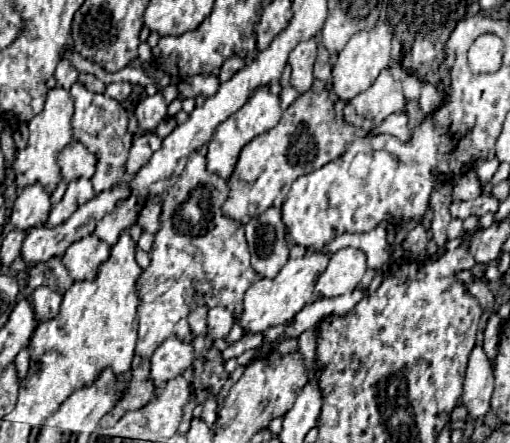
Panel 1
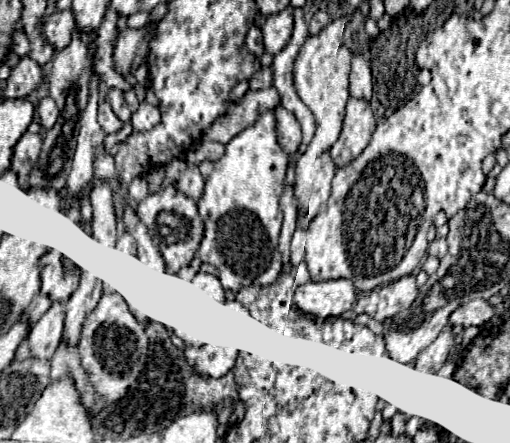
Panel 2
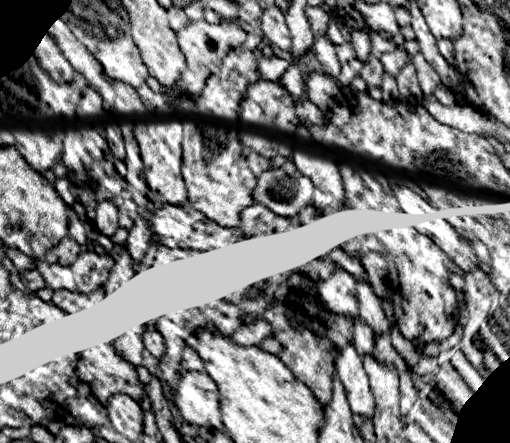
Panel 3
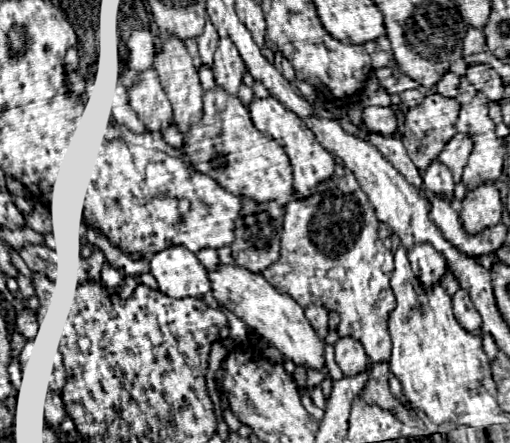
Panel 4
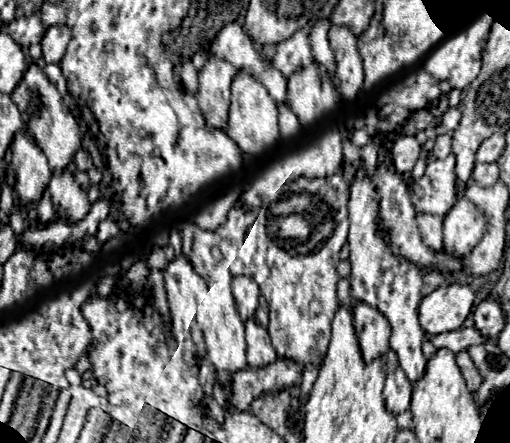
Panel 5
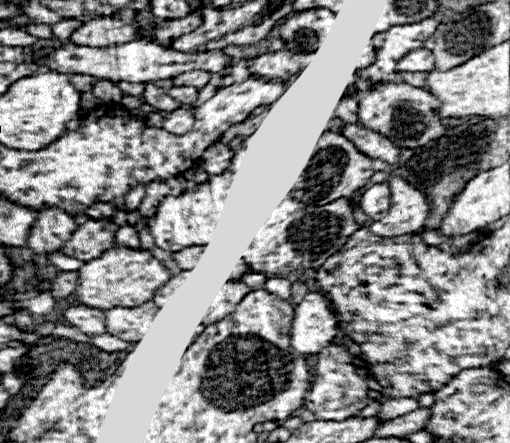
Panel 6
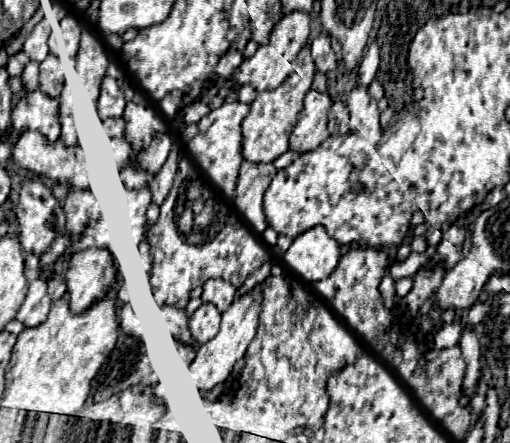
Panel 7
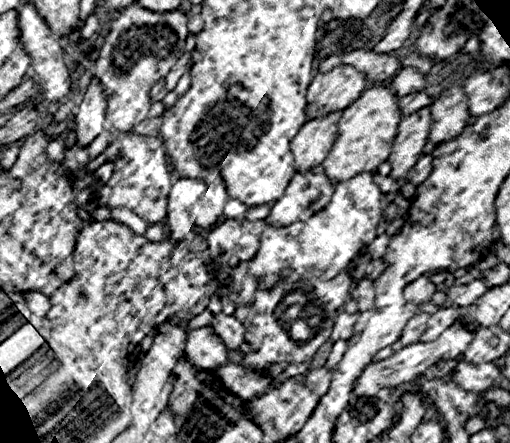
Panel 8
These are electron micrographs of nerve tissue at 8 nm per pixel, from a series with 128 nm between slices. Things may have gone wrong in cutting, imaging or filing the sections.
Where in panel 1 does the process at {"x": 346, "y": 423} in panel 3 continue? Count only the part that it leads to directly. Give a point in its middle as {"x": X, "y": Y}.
{"x": 80, "y": 413}

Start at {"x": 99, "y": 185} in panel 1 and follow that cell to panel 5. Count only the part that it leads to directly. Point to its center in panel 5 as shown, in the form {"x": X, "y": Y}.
{"x": 438, "y": 188}

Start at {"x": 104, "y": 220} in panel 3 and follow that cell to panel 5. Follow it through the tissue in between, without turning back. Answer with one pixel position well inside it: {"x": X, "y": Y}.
{"x": 405, "y": 151}

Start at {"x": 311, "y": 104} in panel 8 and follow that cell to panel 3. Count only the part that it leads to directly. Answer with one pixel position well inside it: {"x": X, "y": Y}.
{"x": 204, "y": 49}

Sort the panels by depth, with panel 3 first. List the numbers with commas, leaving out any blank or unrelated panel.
3, 1, 4, 5, 7, 8, 6, 2

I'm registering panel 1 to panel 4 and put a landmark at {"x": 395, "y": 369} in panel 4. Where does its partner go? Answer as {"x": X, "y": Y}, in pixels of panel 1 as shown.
{"x": 125, "y": 369}

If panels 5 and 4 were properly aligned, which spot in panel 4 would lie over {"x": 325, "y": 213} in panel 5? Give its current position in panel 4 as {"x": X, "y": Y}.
{"x": 352, "y": 208}

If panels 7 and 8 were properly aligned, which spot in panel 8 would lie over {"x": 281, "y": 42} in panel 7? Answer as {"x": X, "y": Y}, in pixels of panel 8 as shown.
{"x": 446, "y": 122}

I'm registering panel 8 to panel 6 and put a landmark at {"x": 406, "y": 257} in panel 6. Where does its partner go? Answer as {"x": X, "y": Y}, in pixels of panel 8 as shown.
{"x": 176, "y": 309}

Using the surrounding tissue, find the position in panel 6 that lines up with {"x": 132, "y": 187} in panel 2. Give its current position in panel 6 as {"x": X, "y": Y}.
{"x": 256, "y": 102}

